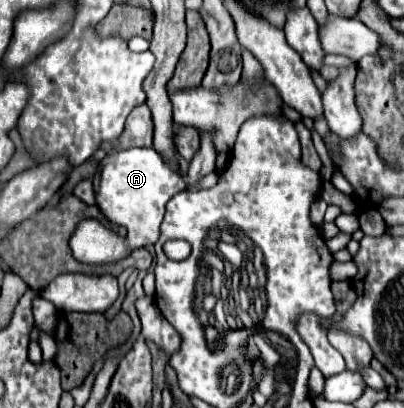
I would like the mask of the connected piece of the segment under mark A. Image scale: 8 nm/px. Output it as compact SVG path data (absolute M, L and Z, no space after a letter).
M135 147L125 149L119 153L109 153L99 171L93 177L93 187L97 195L97 205L101 213L117 225L127 227L127 239L133 241L133 247L147 247L153 245L161 235L161 221L165 215L167 201L175 195L185 191L185 177L175 171L161 153L153 147Z

